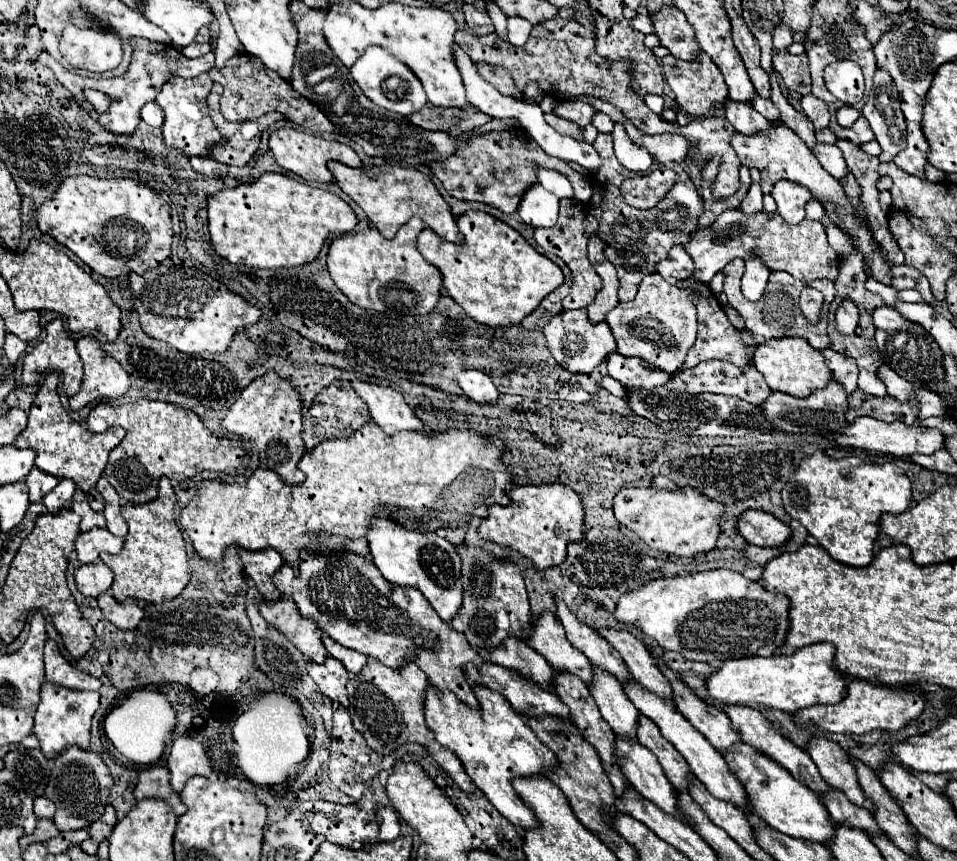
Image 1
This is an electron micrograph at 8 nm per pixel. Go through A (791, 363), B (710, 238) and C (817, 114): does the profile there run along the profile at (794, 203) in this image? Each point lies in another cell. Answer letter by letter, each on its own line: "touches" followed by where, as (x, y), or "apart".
A: apart
B: touches (786, 221)
C: apart

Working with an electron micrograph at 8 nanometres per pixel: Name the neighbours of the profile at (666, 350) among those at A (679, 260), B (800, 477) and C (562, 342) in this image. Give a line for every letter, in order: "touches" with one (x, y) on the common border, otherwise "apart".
A: touches (664, 278)
B: apart
C: touches (612, 334)

